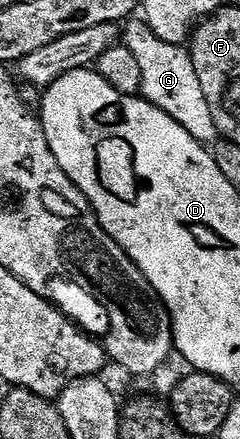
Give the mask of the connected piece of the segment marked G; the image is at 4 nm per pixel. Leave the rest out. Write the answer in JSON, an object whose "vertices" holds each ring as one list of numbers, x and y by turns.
{"vertices":[[131,18,124,24,124,47,132,50,136,62,140,62,143,100,155,104,164,114,168,114,192,138,201,144,210,146,219,139,218,128,214,125,212,110,208,110,208,98,204,98,204,89,200,86,200,78,196,78,196,66,192,66,189,51,183,45,164,42,164,38,156,38,156,34,147,26,145,19]]}

